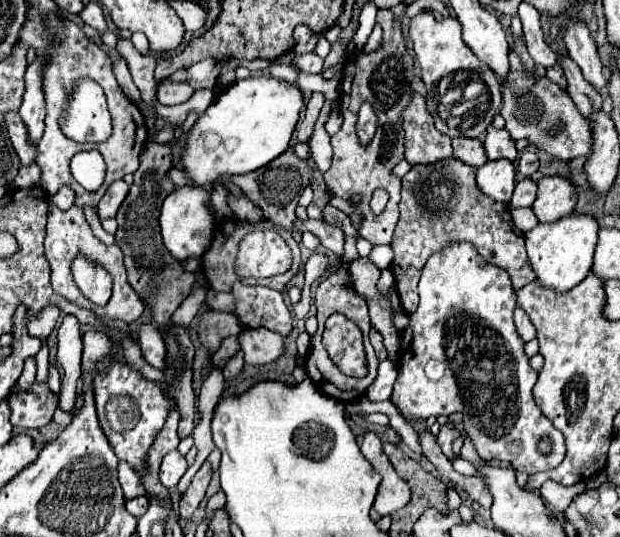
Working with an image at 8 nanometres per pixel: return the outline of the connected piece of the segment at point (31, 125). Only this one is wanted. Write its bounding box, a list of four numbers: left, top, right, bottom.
[19,58,45,144]

